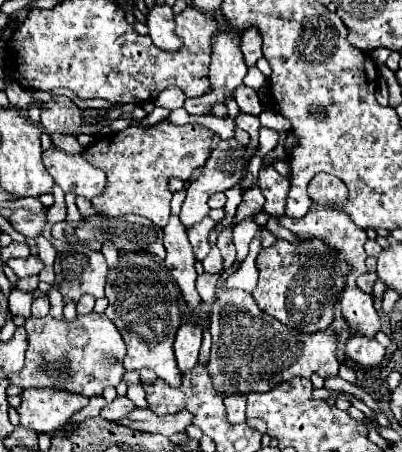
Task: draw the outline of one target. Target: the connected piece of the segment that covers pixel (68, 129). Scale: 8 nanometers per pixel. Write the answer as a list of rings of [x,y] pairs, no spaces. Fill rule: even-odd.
[[[58,96],[42,106],[42,126],[48,134],[78,136],[82,128],[82,110],[66,96]]]

